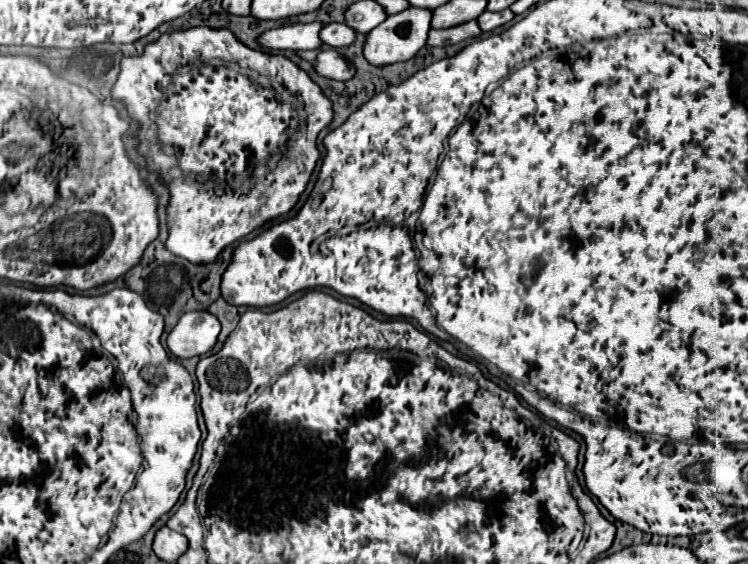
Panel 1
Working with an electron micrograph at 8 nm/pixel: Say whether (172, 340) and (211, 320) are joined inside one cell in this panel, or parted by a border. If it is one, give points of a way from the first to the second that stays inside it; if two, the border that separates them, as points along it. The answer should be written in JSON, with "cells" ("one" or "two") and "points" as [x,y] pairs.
{"cells":"one","points":[[185,334]]}

